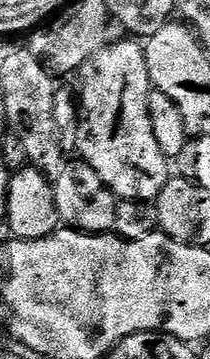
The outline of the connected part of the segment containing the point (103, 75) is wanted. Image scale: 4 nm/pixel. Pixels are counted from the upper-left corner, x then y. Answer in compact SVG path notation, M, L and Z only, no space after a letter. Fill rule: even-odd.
M136 39L124 40L128 41L116 41L97 53L95 50L83 67L84 82L80 85L80 93L78 89L78 153L87 165L98 171L98 179L102 179L102 183L106 183L106 187L111 193L115 193L117 198L155 202L162 187L166 187L168 182L170 159L164 154L162 147L158 147L158 139L154 139L154 127L150 123L148 96L154 90L150 71L146 71L144 46Z

